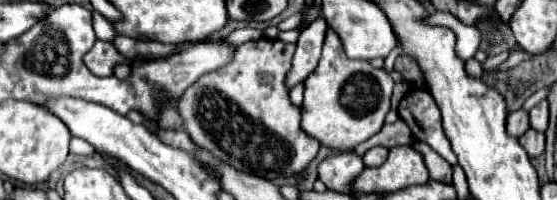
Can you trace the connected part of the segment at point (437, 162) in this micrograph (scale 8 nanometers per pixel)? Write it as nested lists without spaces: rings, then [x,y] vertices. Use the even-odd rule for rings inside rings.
[[[419,141],[413,143],[413,149],[421,151],[421,155],[425,159],[425,165],[429,169],[429,177],[433,181],[451,183],[451,165],[441,155],[437,155],[431,147],[427,147],[427,143],[419,143]]]

